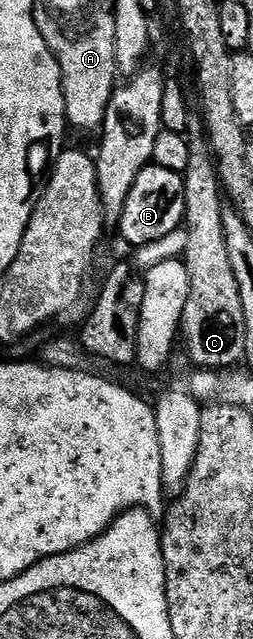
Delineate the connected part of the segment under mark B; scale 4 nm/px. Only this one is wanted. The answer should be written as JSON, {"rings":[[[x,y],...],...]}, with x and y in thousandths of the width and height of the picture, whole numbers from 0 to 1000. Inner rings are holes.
{"rings":[[[597,255],[569,261],[569,268],[553,268],[553,274],[538,274],[538,286],[522,286],[522,299],[506,299],[506,313],[490,318],[490,330],[462,341],[458,352],[518,387],[549,387],[648,374],[648,368],[723,357],[731,343],[719,272]]]}

